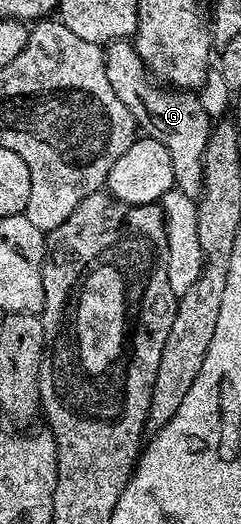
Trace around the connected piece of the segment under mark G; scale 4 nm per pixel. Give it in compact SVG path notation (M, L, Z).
M130 39L114 40L112 44L106 45L103 57L105 75L109 78L109 86L113 86L113 94L117 94L117 98L125 102L136 125L146 135L161 142L165 150L169 150L175 187L192 198L198 197L203 190L203 155L213 127L213 119L211 120L210 114L203 109L202 102L195 97L198 95L191 90L172 90L156 83Z

